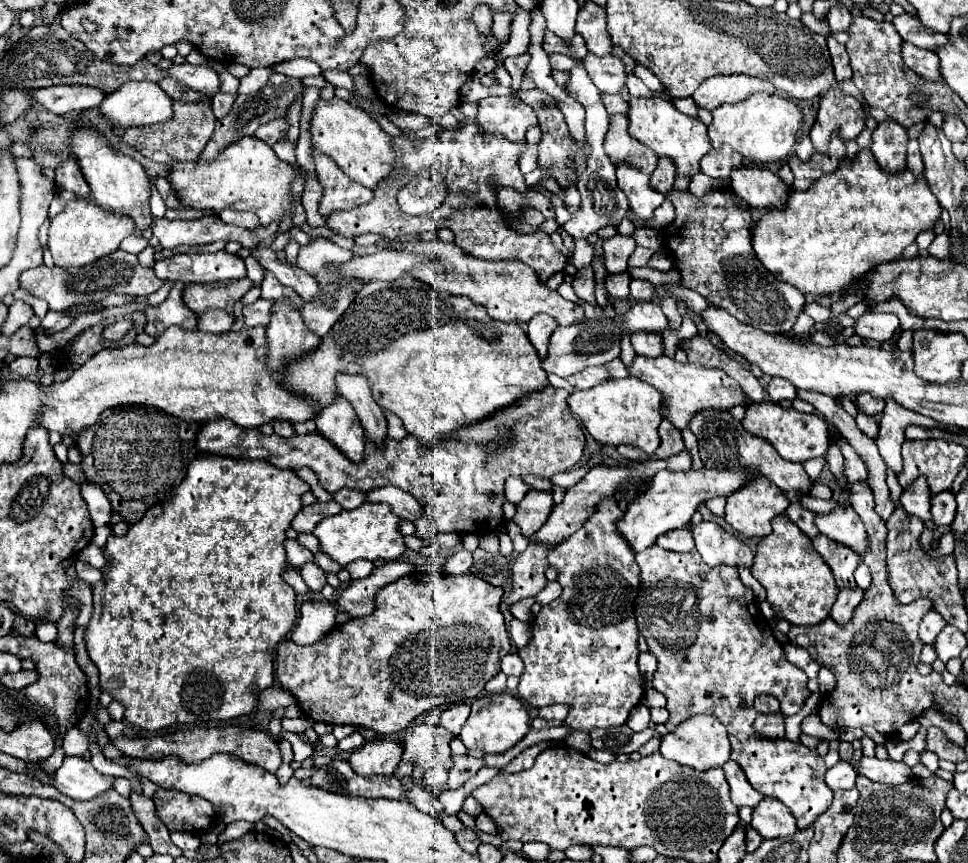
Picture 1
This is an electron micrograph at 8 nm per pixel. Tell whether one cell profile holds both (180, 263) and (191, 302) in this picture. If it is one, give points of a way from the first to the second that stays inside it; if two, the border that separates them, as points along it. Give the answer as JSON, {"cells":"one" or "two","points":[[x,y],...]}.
{"cells":"two","points":[[186,285],[190,283],[204,284],[220,281],[240,280],[241,278],[246,277]]}

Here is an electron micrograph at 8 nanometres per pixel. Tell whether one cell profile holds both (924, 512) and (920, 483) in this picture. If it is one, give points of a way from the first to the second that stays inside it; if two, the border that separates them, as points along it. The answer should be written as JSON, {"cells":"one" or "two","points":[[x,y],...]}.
{"cells":"one","points":[[923,498]]}

